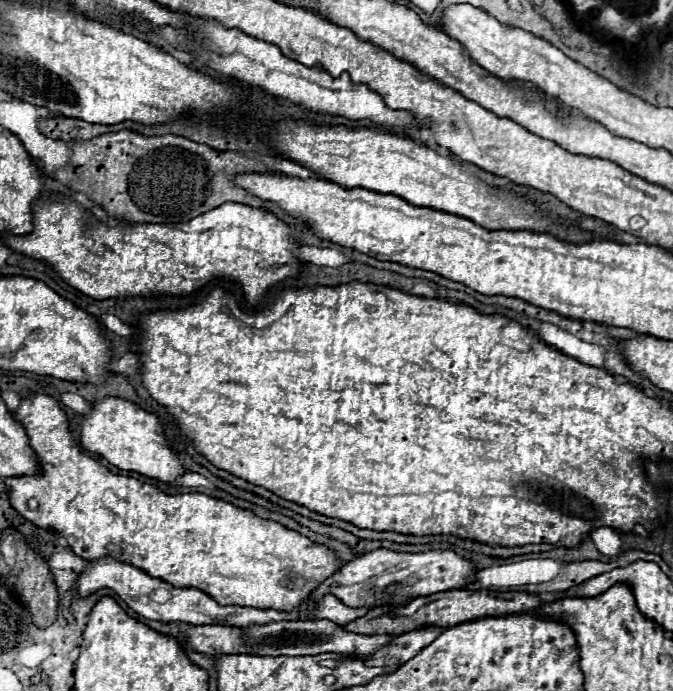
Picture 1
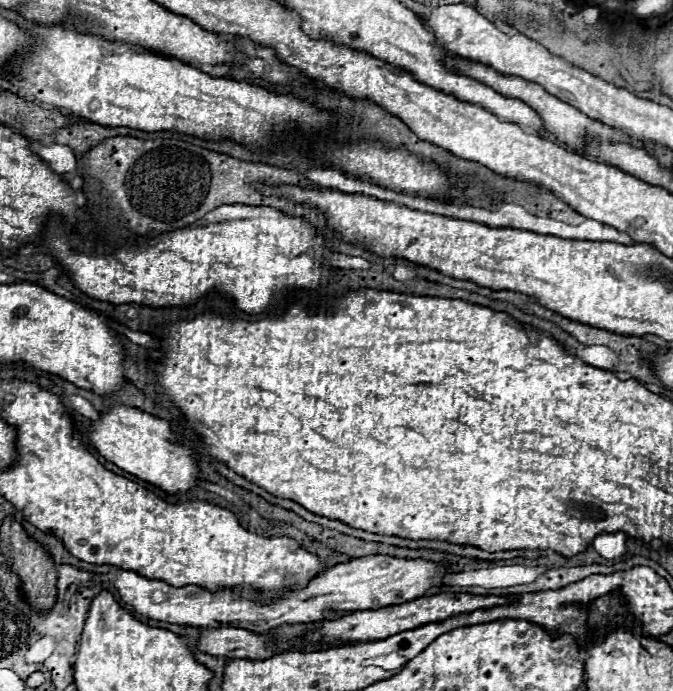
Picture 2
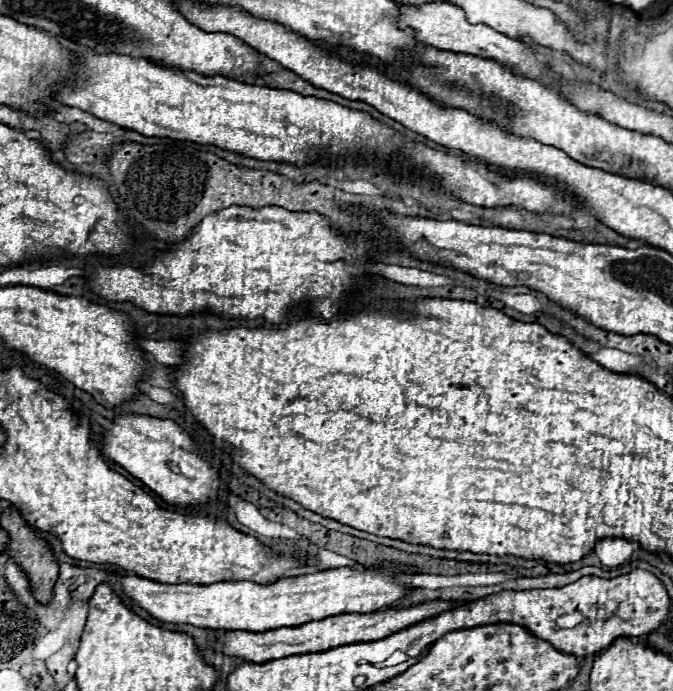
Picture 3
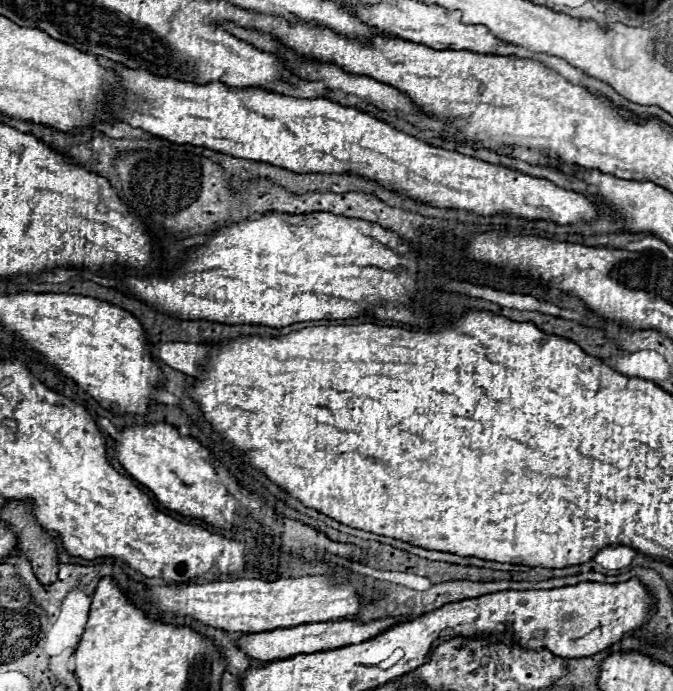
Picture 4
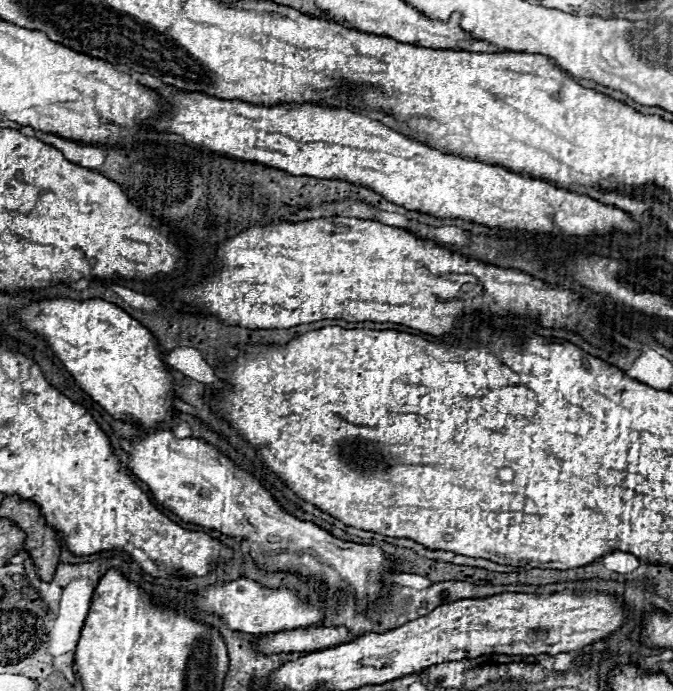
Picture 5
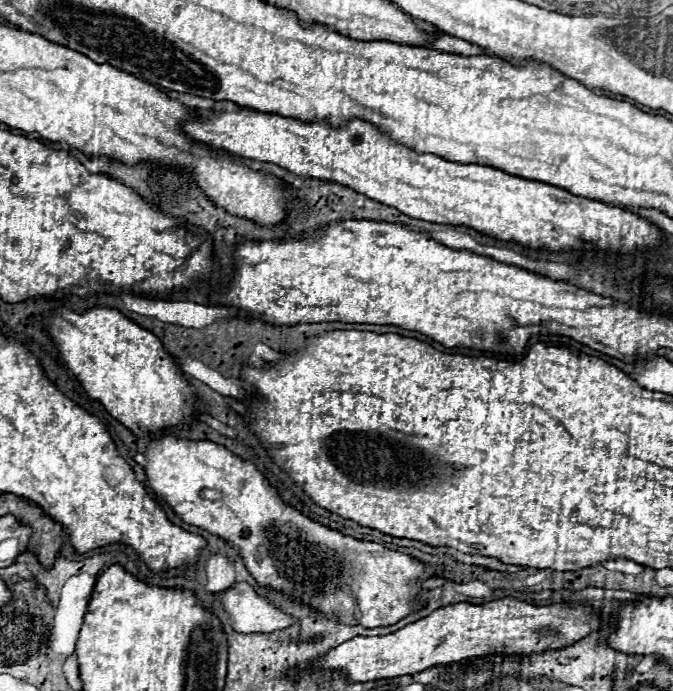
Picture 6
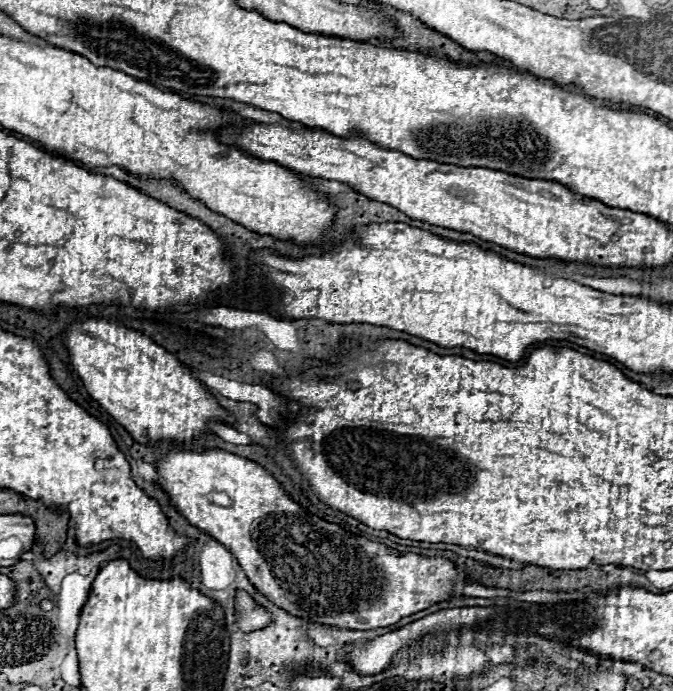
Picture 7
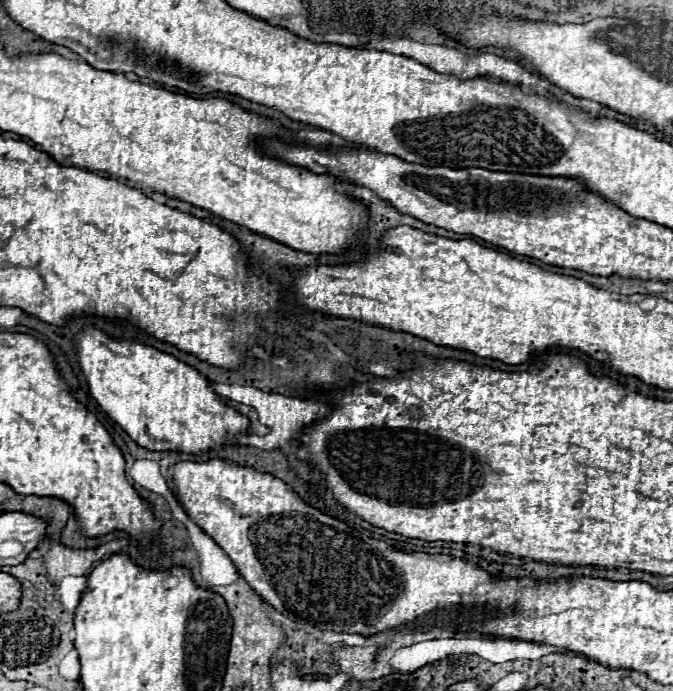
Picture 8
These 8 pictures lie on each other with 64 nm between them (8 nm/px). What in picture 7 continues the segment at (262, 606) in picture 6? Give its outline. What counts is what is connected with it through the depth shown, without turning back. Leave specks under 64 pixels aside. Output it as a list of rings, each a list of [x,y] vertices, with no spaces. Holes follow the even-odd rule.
[[[238,592],[236,594],[236,610],[240,612],[240,630],[250,632],[254,628],[264,628],[270,622],[270,614],[256,606],[256,602],[246,594],[246,592]]]

